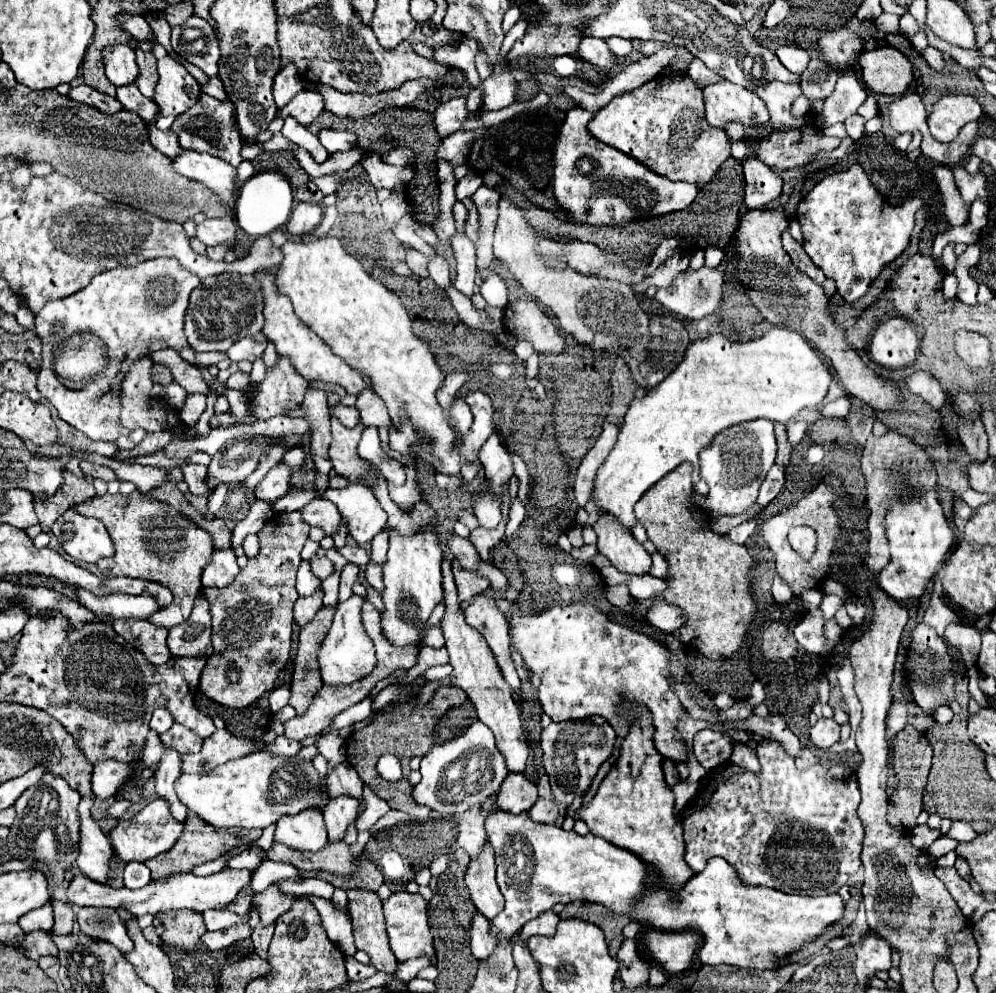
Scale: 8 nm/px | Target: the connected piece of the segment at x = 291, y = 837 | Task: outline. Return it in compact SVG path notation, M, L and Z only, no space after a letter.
M304 809L292 817L280 817L274 841L296 851L318 851L328 843L326 825L318 809Z

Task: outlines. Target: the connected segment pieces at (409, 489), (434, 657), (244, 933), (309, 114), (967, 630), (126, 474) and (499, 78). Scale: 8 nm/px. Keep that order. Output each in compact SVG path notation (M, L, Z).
M404 463L404 469L406 469L406 483L402 487L396 487L396 485L388 483L388 491L390 491L390 497L394 499L394 503L402 511L410 511L416 503L424 501L424 497L418 491L418 473L416 473L416 469L408 463Z
M420 647L420 659L418 663L408 669L402 677L396 677L394 679L394 685L406 685L412 681L412 677L418 677L426 671L426 667L432 667L432 665L446 665L446 659L448 659L448 653L446 649L432 649L432 647Z
M242 923L242 925L236 925L236 927L224 929L224 931L204 933L202 943L204 943L208 949L218 951L218 949L226 949L228 945L232 945L232 943L238 941L238 939L248 939L248 937L250 937L250 925L248 925L248 923Z
M300 91L286 107L278 111L278 119L294 117L300 125L308 127L324 111L322 97L316 91Z
M952 623L952 625L948 625L944 637L960 653L966 667L972 667L976 663L978 649L980 649L980 633L974 627L962 625L962 623Z
M106 459L104 465L110 465L120 481L132 481L142 493L148 493L168 481L168 471L158 467L142 467L132 463L120 463L114 459Z
M498 67L494 71L494 75L490 75L486 81L480 81L476 69L470 69L468 77L474 77L474 87L484 89L482 109L494 111L494 109L504 109L510 103L514 103L516 81L514 81L514 77L512 77L508 67Z

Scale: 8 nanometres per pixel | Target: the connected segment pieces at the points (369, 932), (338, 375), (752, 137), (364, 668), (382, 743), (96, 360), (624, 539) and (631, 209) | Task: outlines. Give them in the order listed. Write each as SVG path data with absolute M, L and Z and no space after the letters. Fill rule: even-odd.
M348 891L348 909L356 947L372 957L376 971L392 975L398 967L398 961L388 945L382 903L378 895L372 891Z
M262 269L256 271L258 281L262 283L262 293L264 293L264 329L262 333L268 337L270 343L274 343L276 353L280 357L288 357L290 363L294 365L294 369L306 379L306 381L326 381L332 385L340 385L346 389L348 395L358 397L364 389L372 389L370 381L366 381L366 377L362 377L362 373L358 373L356 369L350 369L350 365L346 365L346 361L342 361L338 355L332 353L332 349L328 349L328 345L306 325L300 321L300 317L294 313L292 303L288 301L288 297L278 295L276 293L276 285L274 285L274 275L264 273Z
M770 81L764 87L758 87L756 91L760 99L764 99L766 107L770 109L770 121L766 125L760 125L758 129L744 129L738 123L732 123L726 127L726 133L730 135L732 141L744 139L750 147L748 157L758 157L764 161L770 169L774 171L786 171L792 167L802 167L812 161L812 157L820 151L832 151L836 149L842 139L838 137L822 137L818 135L818 129L814 125L814 115L806 113L800 119L794 119L790 113L790 105L796 99L796 83L780 83L780 81Z
M352 595L350 599L338 603L338 607L336 607L332 627L330 627L326 639L322 641L322 649L318 651L320 673L322 673L322 679L328 685L348 685L348 683L354 683L354 681L366 677L374 669L374 665L376 665L374 645L372 645L370 637L366 635L366 631L362 629L362 621L360 621L360 607L362 607L362 603L364 603L362 597Z
M440 687L436 689L434 693L434 699L424 705L424 707L418 707L416 705L416 697L404 705L404 709L392 709L392 711L386 711L382 715L376 715L376 721L372 721L370 725L358 729L352 737L346 739L346 757L348 757L348 763L356 769L356 773L360 775L360 779L378 795L382 797L392 809L398 809L398 811L404 811L412 817L416 817L418 821L426 821L430 819L432 815L432 809L428 807L422 807L422 805L416 805L414 799L412 799L412 785L408 783L408 775L410 774L410 759L414 755L426 755L432 747L434 747L434 731L436 731L436 725L440 721L440 717L450 709L454 707L454 687ZM390 751L390 753L396 755L400 760L403 778L398 783L388 783L384 781L378 773L376 773L376 761L380 759L380 755Z
M74 335L61 343L54 354L54 370L59 380L78 389L86 379L100 373L106 365L106 349L92 335Z
M600 517L594 531L598 535L598 551L606 555L620 573L646 575L650 571L650 555L614 517Z
M578 107L570 109L566 113L554 151L552 193L558 207L570 213L570 217L576 223L582 225L590 223L596 227L606 227L606 225L616 227L632 219L650 219L650 217L662 217L666 213L682 211L690 205L690 201L694 201L698 193L696 185L674 183L662 175L652 173L642 163L624 155L622 151L616 151L614 147L596 141L586 129L590 117L592 117L590 111ZM584 157L596 163L594 171L586 175L576 171L576 163Z

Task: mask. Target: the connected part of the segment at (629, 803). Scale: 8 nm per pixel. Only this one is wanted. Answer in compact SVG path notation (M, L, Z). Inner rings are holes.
M634 707L632 715L636 721L622 739L616 763L610 767L592 801L574 813L574 819L584 821L592 835L642 857L642 861L660 875L666 889L678 889L678 885L686 885L686 879L692 877L694 871L684 861L686 847L682 825L674 813L674 793L664 781L662 755L654 747L650 713L642 707Z

